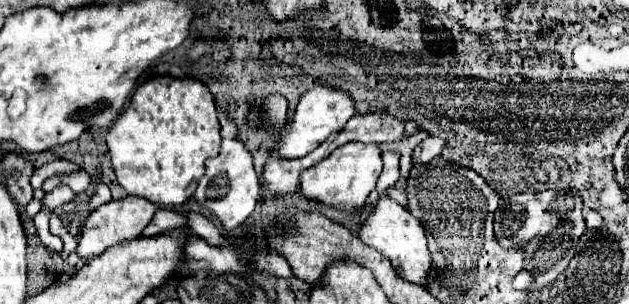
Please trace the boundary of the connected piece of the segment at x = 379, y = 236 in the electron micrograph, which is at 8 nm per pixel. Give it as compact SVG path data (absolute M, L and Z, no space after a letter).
M386 195L380 197L372 215L364 221L364 225L360 229L360 239L366 245L374 247L378 253L382 253L404 281L410 281L416 285L428 285L426 279L432 271L432 255L428 251L422 223L416 217L412 217L408 209L404 209L402 205L398 205L396 201L392 201Z

